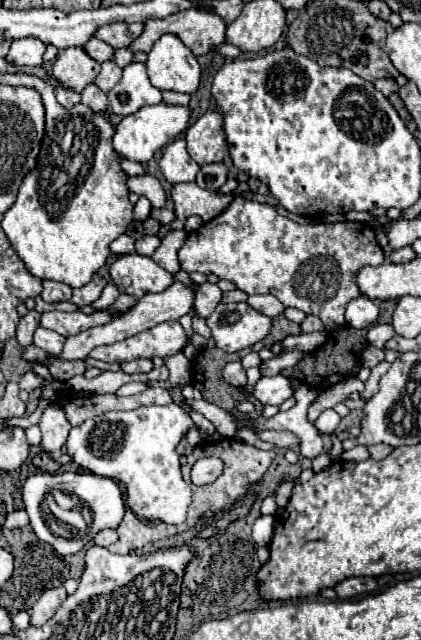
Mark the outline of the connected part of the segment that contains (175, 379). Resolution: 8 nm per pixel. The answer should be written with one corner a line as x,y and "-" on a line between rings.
171,356
165,364
169,368
169,378
165,381
147,381
146,383
151,387
183,388
189,382
189,366
191,366
191,362
185,356

